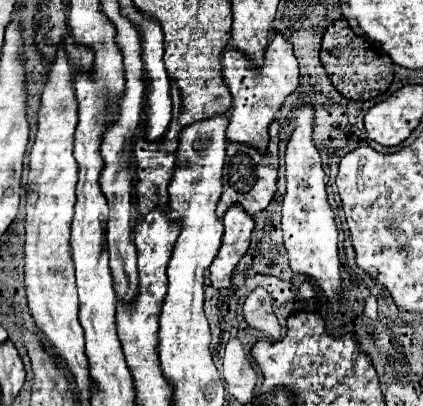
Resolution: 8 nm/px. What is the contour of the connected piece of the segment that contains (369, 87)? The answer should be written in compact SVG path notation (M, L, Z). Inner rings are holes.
M337 20L325 30L321 42L321 64L325 66L333 86L349 100L371 100L387 92L393 82L393 60L381 48L375 48L369 40L351 32L345 20Z

